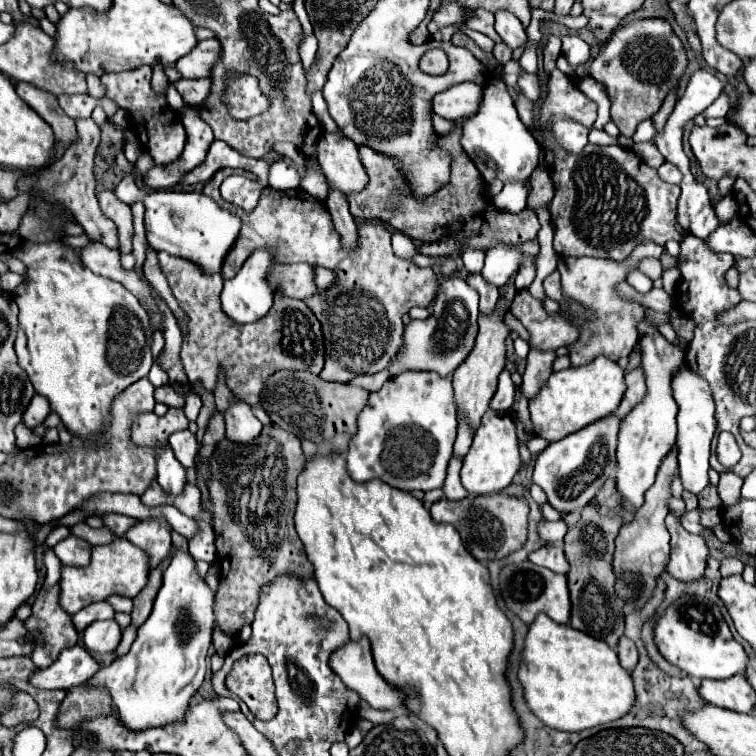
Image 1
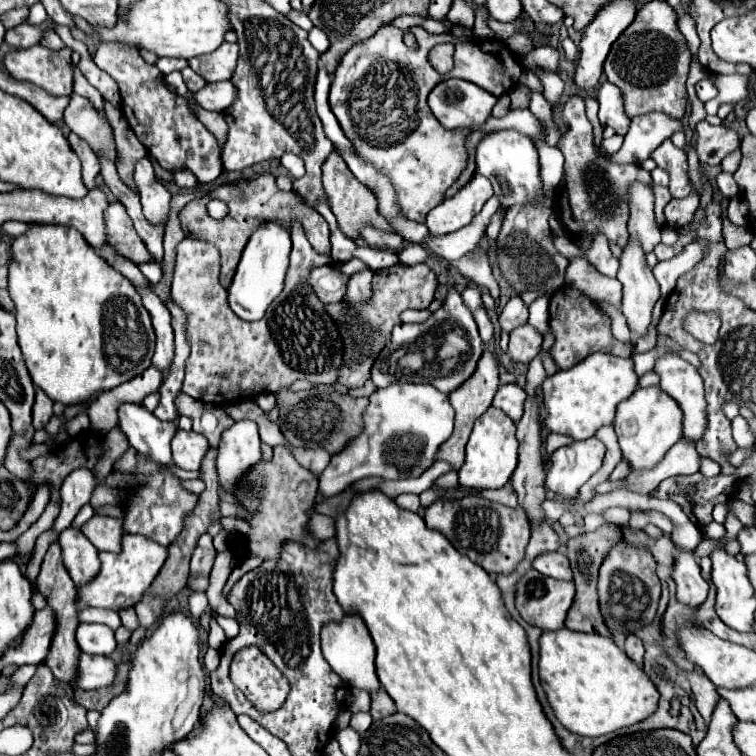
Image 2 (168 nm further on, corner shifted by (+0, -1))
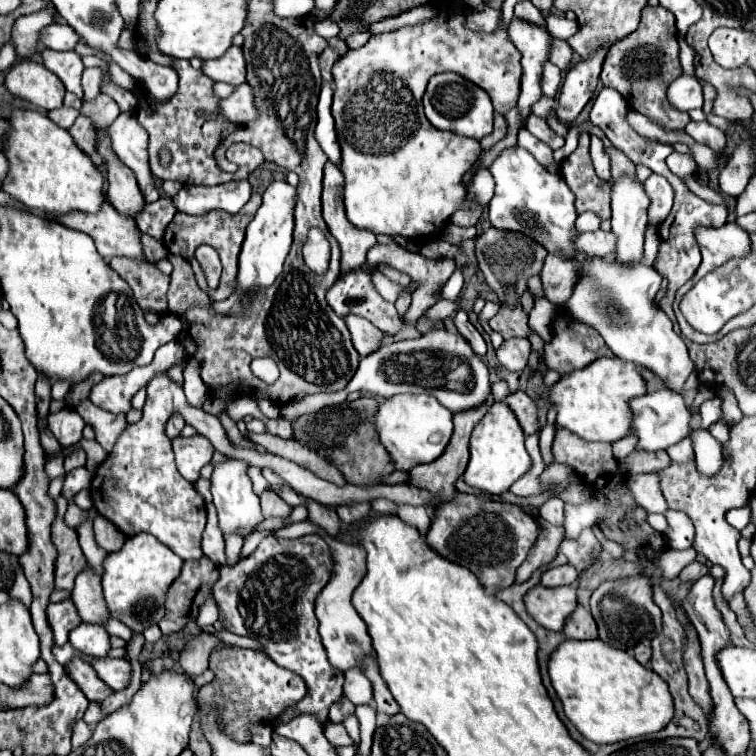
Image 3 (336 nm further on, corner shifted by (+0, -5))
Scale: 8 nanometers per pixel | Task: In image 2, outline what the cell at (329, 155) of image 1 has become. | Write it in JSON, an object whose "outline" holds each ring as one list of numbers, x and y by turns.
{"outline":[[331,153,327,157,327,161,323,163,323,189,327,193,331,211,337,217,339,229,345,233,345,237,351,237,351,241,357,241,361,237,361,229,365,225,371,225,371,227,375,227,379,231,393,233,391,225,379,215,379,211,377,211,377,199,373,197,373,193,363,183,359,183,355,179,355,175,347,169,347,165,339,157,339,153]]}

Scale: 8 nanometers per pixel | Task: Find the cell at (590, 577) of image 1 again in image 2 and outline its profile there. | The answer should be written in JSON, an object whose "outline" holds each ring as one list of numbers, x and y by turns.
{"outline":[[603,525,597,531,591,533,583,533,579,537,569,539,567,543,567,557,571,561,571,569,575,575,575,587,577,587,577,595,575,601,567,613,565,619,565,627,571,631,583,631,583,633,597,633,597,635,605,635,609,637,609,629,603,623,603,617,599,613,599,601,597,601,597,577,599,577,599,567,605,559,605,553,619,541,623,539,623,531,615,525]]}

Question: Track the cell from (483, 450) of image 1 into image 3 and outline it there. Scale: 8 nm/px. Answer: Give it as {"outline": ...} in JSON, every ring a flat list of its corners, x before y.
{"outline":[[495,401,485,417,475,425,471,435,471,459,463,473,463,481,471,487,489,491,493,495,505,493,527,469,531,467,531,457,523,445,523,431,503,401]]}

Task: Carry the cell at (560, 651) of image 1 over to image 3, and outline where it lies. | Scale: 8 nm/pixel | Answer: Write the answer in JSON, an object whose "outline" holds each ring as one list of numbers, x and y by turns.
{"outline":[[565,639,549,657,549,677,567,719,577,727,577,731,583,737,587,737,593,743,603,745,646,736,647,733,663,729,663,725,667,725,673,719,673,701,667,683,651,669,639,665,623,649,615,649,601,639,593,641]]}

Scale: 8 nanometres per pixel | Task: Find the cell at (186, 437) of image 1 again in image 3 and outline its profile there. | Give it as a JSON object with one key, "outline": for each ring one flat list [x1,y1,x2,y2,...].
{"outline":[[193,435,193,437,177,437,173,439,173,451,175,451,175,461,179,473,195,483,199,479,199,471,203,465,211,463,213,457,213,445,209,443,207,437,203,435]]}

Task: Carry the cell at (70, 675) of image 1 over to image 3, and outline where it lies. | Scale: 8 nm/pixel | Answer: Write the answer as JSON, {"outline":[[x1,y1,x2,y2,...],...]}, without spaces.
{"outline":[[105,657,105,659,93,659,91,667,97,671,99,679,107,687,111,687,113,691,123,689,129,683,131,667,129,667,127,659,109,659,109,657]]}

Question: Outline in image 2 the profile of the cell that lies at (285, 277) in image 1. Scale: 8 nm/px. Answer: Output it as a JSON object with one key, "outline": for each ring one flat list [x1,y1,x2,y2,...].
{"outline":[[335,265,331,267,317,267,311,271,309,283,315,291,315,295,323,301,323,303,339,303,345,293,347,293,347,283,349,283,349,275,341,273]]}

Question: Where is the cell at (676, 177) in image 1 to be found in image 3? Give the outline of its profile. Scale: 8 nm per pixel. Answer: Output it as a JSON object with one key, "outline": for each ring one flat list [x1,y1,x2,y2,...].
{"outline":[[651,175,645,183,645,191,651,199,649,205,649,221,663,223,673,207,673,189,661,175]]}

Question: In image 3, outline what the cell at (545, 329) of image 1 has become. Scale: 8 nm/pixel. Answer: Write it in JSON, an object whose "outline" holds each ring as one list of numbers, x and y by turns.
{"outline":[[511,337,497,349,497,359,509,371,523,371,531,355,531,343,525,337]]}

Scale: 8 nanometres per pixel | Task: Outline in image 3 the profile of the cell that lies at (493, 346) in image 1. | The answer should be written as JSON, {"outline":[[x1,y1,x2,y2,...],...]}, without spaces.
{"outline":[[489,397,485,403,481,403,479,407,473,407,473,409,467,409,467,411,457,411,453,413,453,423,455,423,455,431,453,431,453,437,447,445,447,449,443,451,443,455,431,463,425,463,425,465,417,465,415,469,411,469,411,483,417,485,417,487,423,487,427,491,431,491,435,495,435,499,439,501,449,501,453,499,455,495,455,481,463,475,465,467,467,467,467,461,469,461,469,437,471,437,471,431,473,427,477,425,477,421,487,413,487,409,493,405,493,397]]}

